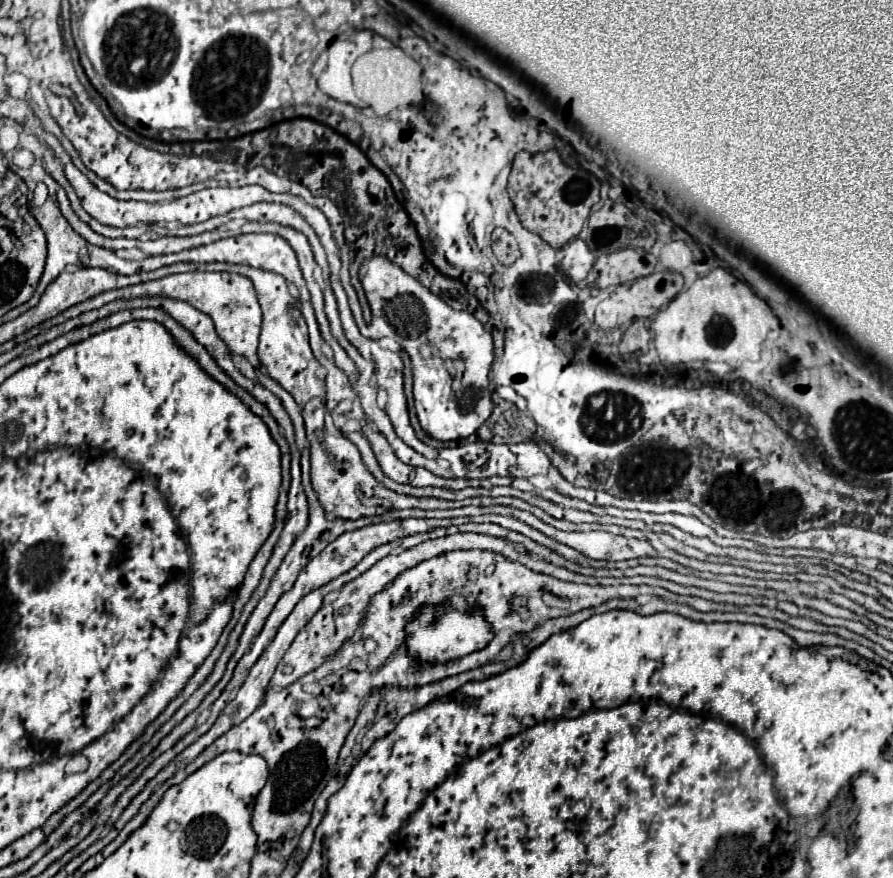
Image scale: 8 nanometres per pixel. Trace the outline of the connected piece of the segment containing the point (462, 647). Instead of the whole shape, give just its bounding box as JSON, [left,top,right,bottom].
[405,606,491,662]

